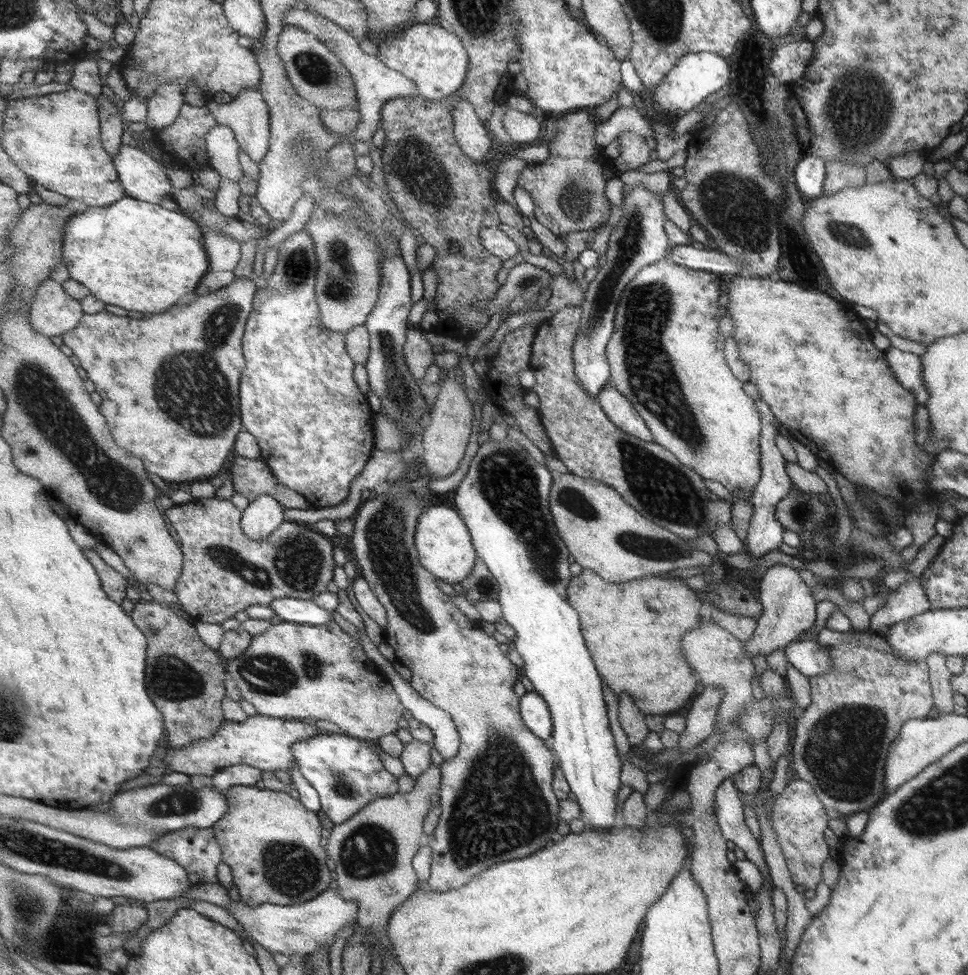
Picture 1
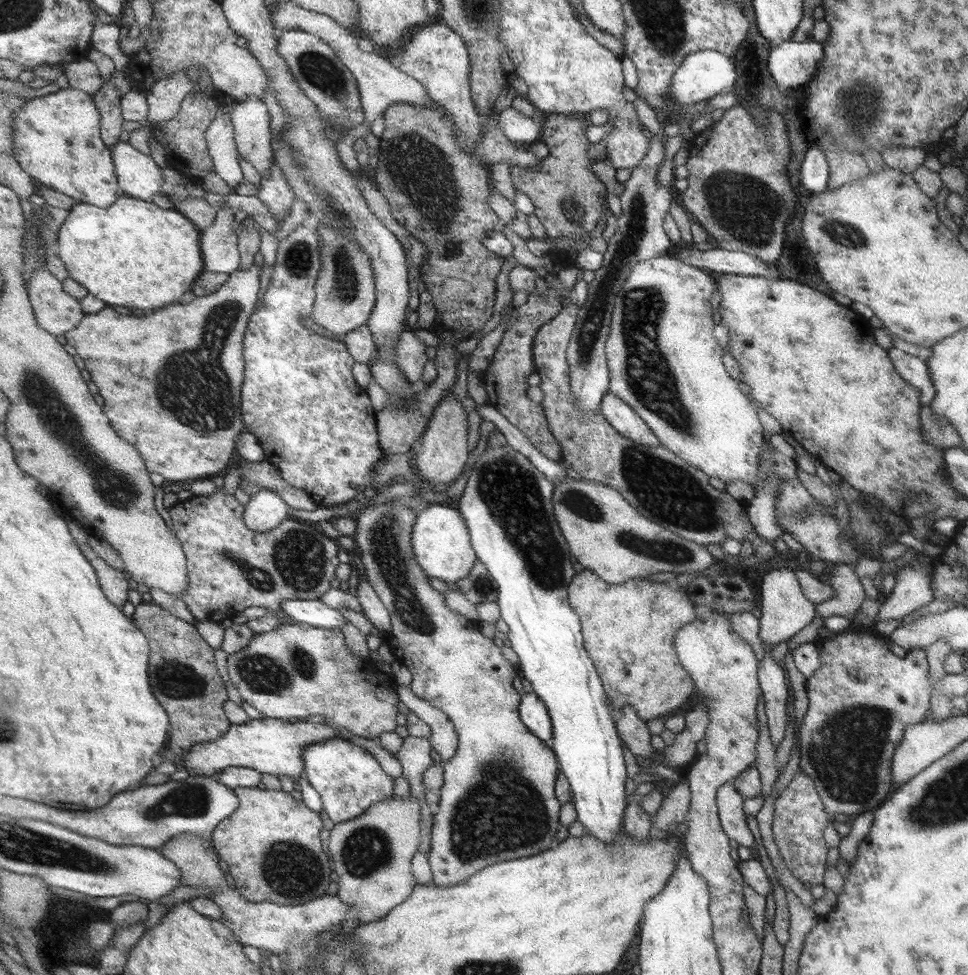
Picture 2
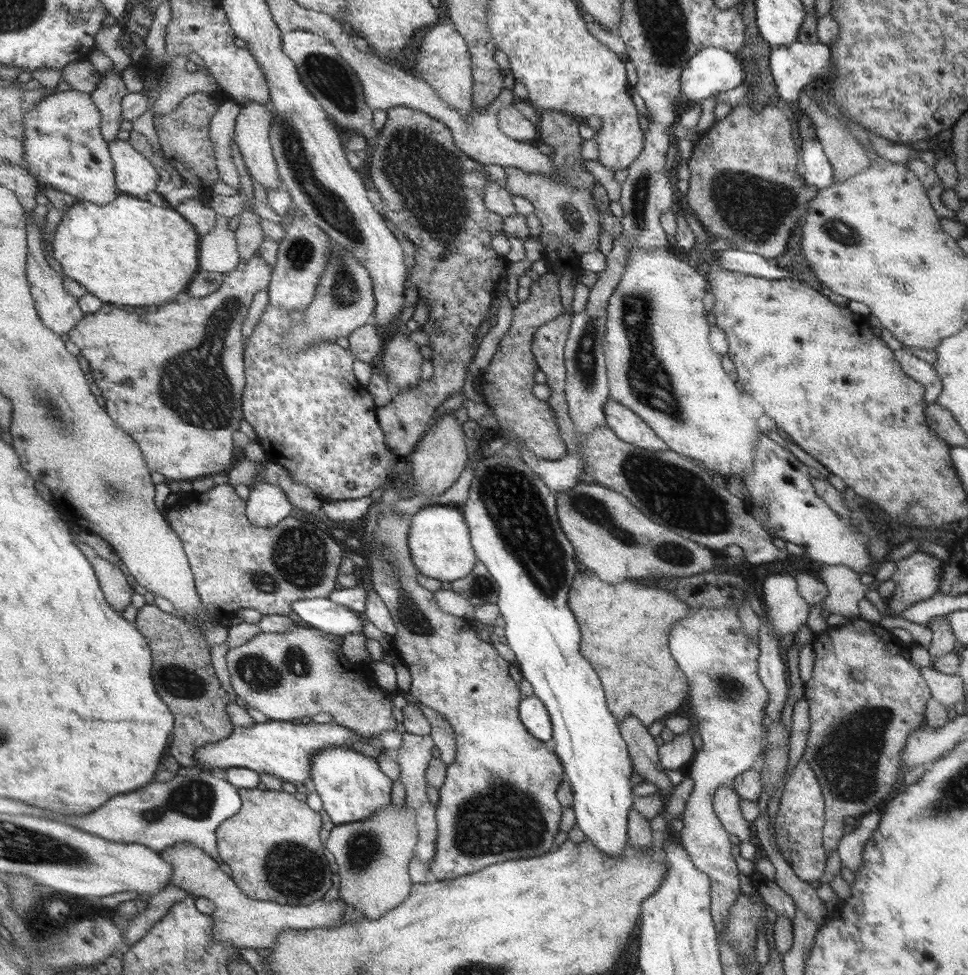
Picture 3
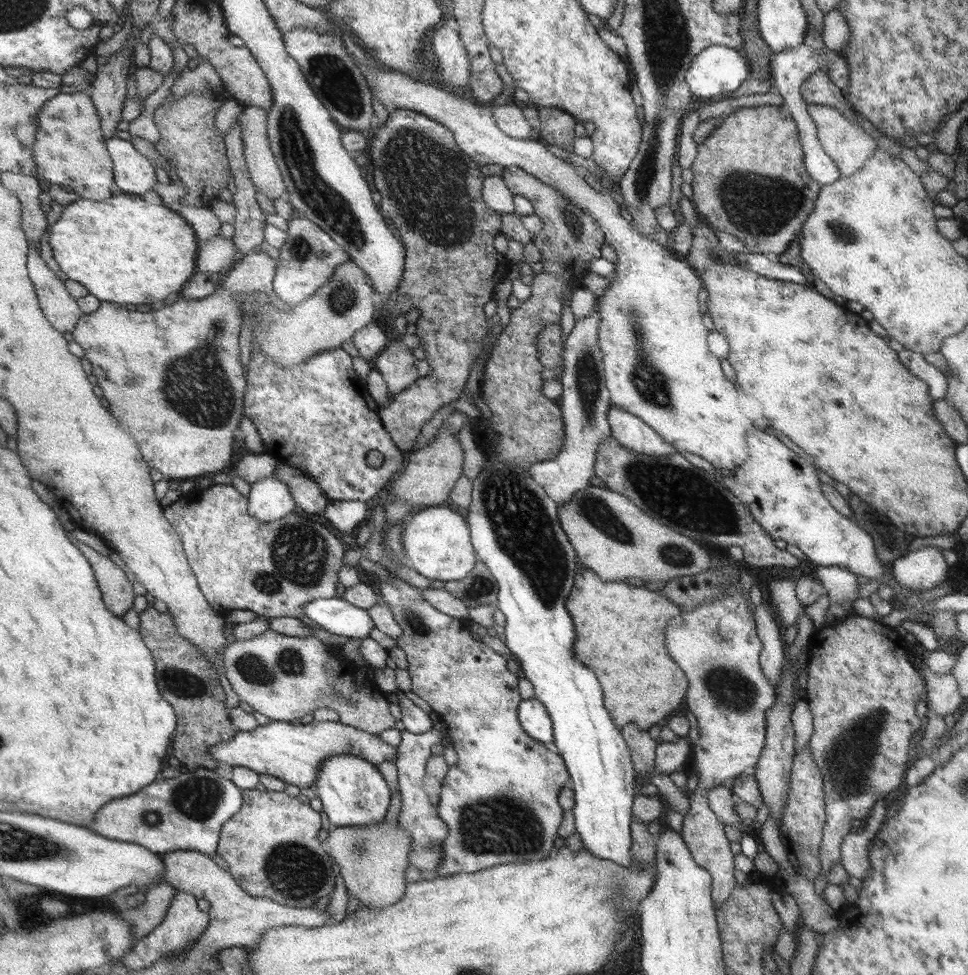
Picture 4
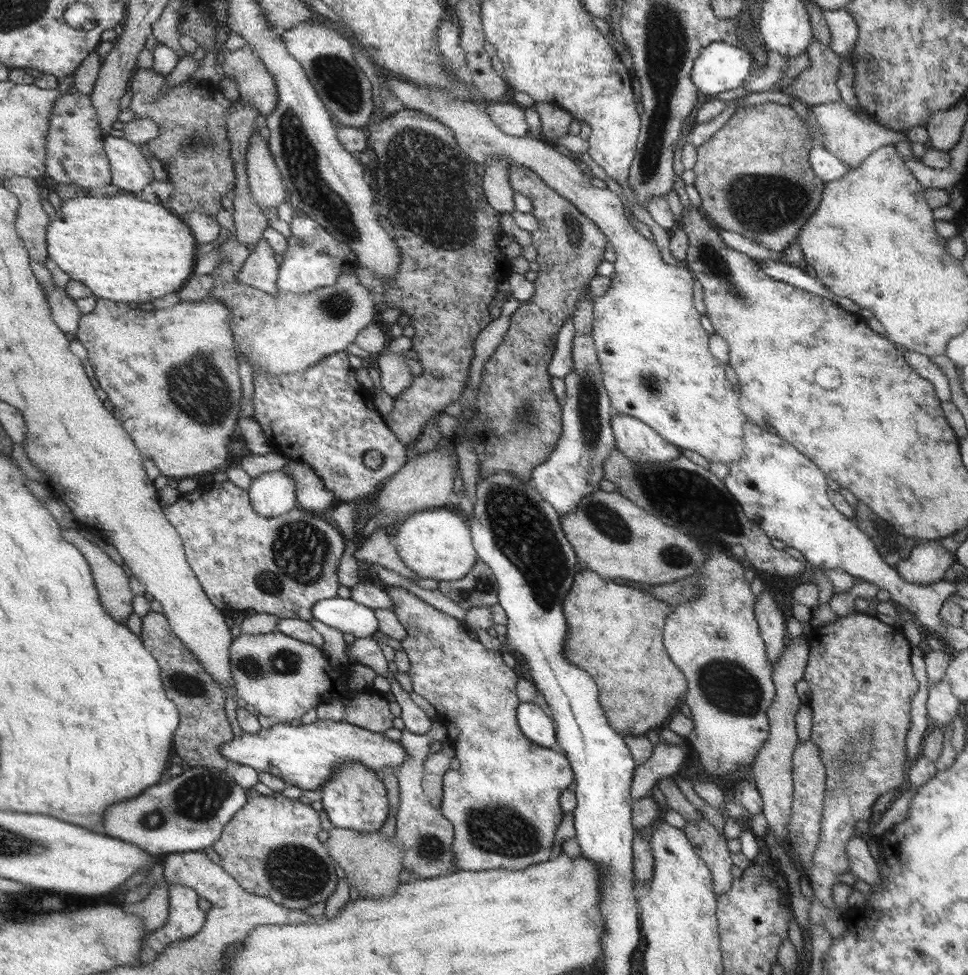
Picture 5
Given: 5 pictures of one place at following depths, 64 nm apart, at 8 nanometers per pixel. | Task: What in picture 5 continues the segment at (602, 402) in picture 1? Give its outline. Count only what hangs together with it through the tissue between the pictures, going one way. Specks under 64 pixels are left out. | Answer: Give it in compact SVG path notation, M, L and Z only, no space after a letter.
M613 411L611 425L615 448L637 465L669 462L681 455L675 445L668 444L660 433L637 420L637 417L625 416Z

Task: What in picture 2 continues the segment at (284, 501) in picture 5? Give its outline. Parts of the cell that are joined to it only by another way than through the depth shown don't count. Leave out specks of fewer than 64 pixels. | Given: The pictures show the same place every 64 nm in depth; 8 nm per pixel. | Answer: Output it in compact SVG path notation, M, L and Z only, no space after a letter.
M261 490L243 507L243 521L249 531L265 532L289 518L290 509L275 492Z

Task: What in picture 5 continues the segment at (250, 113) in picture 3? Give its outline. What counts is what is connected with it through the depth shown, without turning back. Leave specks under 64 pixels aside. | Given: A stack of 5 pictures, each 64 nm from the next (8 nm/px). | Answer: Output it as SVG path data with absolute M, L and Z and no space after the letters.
M257 112L255 130L247 140L248 147L244 154L249 192L261 212L273 210L287 199L281 175L265 140L260 136L260 130L265 125L265 115Z

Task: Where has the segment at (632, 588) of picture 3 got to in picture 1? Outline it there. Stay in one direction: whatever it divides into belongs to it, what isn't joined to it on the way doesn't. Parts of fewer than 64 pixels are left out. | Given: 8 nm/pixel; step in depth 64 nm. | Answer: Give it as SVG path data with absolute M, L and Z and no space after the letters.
M582 569L581 574L573 576L569 583L568 598L569 604L580 613L581 632L592 660L597 662L596 670L616 697L629 694L633 705L645 717L668 716L671 710L681 708L693 696L699 681L697 672L693 672L692 665L683 660L679 650L679 638L683 632L701 626L702 622L698 613L702 601L692 582L651 576L624 583L609 583L590 569Z

